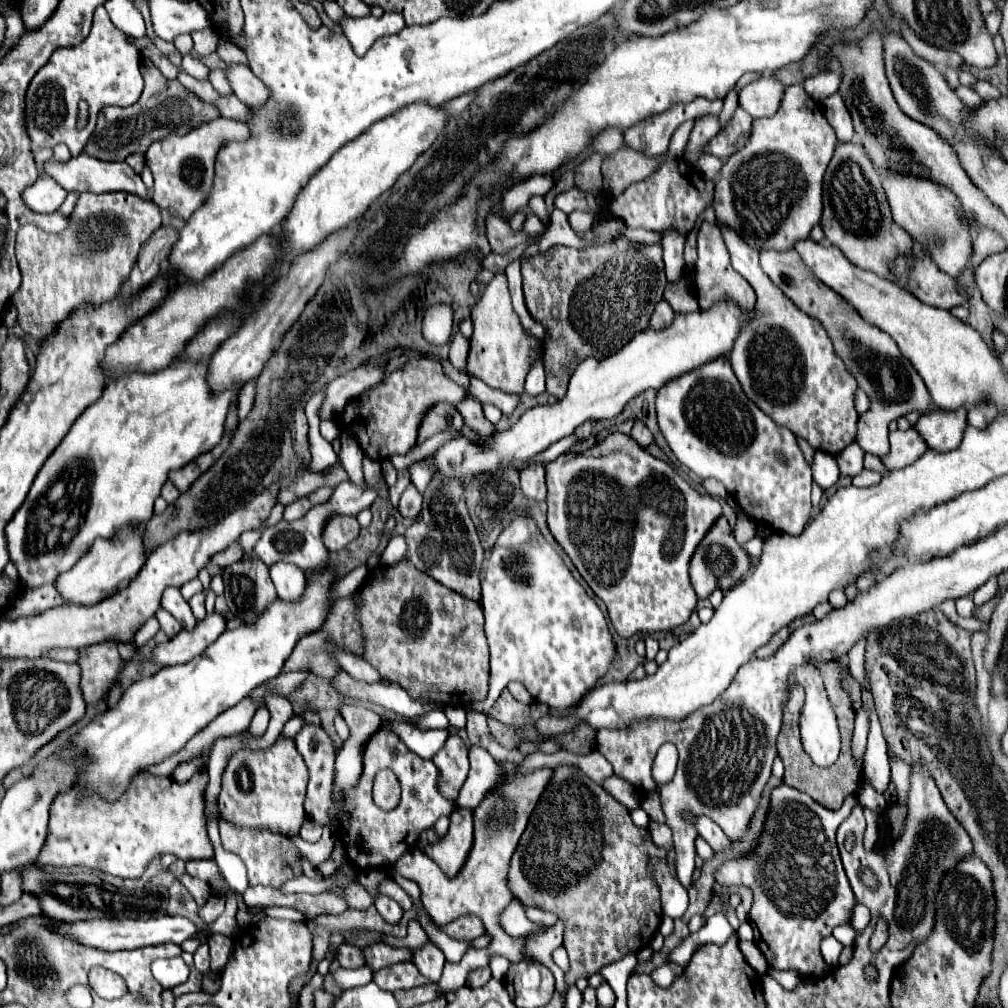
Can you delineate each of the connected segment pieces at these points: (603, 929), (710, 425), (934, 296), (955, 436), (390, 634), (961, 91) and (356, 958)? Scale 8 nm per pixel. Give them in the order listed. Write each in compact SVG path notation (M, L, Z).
M578 766L554 768L512 856L508 886L524 906L546 908L564 918L564 948L570 956L566 984L574 984L580 976L590 978L598 968L612 964L650 942L660 924L662 908L660 892L648 874L648 856L665 858L672 848L672 830L666 824L650 822L650 833L647 828L640 829L634 826L628 808L592 782Z
M726 356L710 360L664 384L656 396L658 426L676 454L698 478L716 478L758 524L800 534L810 520L812 470L788 428L770 420L744 394Z
M920 256L910 276L912 282L908 284L908 290L926 304L950 310L968 302L968 294L964 294L966 290L958 284L958 280L940 272L940 268L936 268L930 256Z
M936 408L932 416L922 416L916 422L916 430L922 434L928 448L946 452L960 444L966 424L966 408L960 408L960 412L942 412L942 408Z
M402 558L392 566L378 566L372 570L364 588L356 592L356 604L360 604L364 660L372 664L384 678L396 680L414 700L464 708L468 702L486 698L488 644L484 636L482 606L478 602L472 602L438 584L432 580L432 576L424 576L424 572L412 568L412 564Z
M960 84L954 92L956 92L956 94L964 100L964 104L968 104L968 106L970 106L970 104L972 104L972 106L978 106L978 102L982 102L982 98L980 98L976 92L972 92L968 86L962 86L962 84Z
M348 942L340 944L340 948L336 950L336 958L340 960L342 968L360 968L360 966L364 966L362 948L358 948L354 944L348 944Z

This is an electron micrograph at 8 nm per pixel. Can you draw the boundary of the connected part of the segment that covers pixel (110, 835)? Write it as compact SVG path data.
M140 772L124 796L116 802L104 802L98 796L80 796L76 790L68 790L50 806L48 820L48 836L40 856L36 858L36 866L90 866L102 870L106 874L122 876L122 878L140 878L144 866L150 864L156 856L174 854L182 860L204 860L214 858L214 846L206 832L204 822L204 790L208 784L208 774L198 772L188 782L176 782L168 776L154 776L150 772Z

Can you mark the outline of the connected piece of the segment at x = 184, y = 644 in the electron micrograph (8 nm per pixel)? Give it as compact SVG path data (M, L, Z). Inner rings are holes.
M208 614L204 620L198 622L198 626L190 632L180 632L168 642L156 644L152 650L152 662L166 668L176 664L190 662L196 654L204 652L208 644L212 644L222 632L224 632L226 620L220 614Z

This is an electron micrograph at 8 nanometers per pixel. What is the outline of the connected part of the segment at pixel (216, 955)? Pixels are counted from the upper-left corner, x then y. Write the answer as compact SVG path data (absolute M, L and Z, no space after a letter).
M210 934L208 936L208 946L210 946L210 958L212 958L212 972L218 972L224 968L228 954L232 950L232 940L222 934Z

